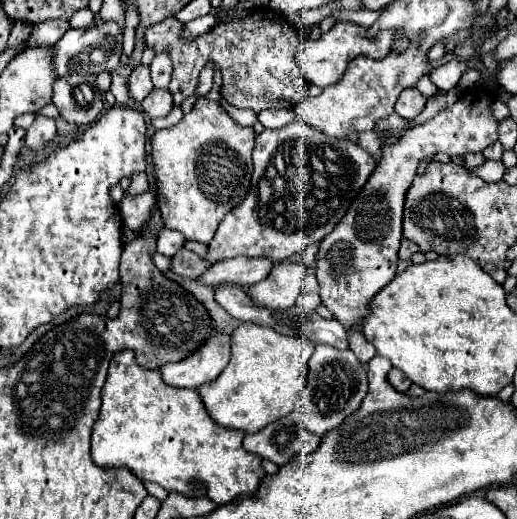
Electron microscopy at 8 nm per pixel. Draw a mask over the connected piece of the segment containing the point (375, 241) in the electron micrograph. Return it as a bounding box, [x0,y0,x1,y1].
[315,90,499,364]

